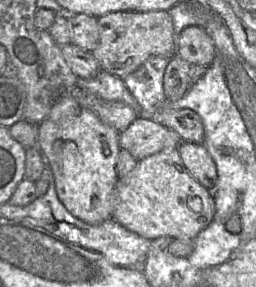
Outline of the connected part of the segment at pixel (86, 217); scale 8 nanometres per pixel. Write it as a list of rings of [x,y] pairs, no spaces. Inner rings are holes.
[[[72,93],[63,96],[37,124],[38,147],[53,173],[57,197],[70,214],[85,223],[96,225],[113,219],[119,134],[82,107]]]

